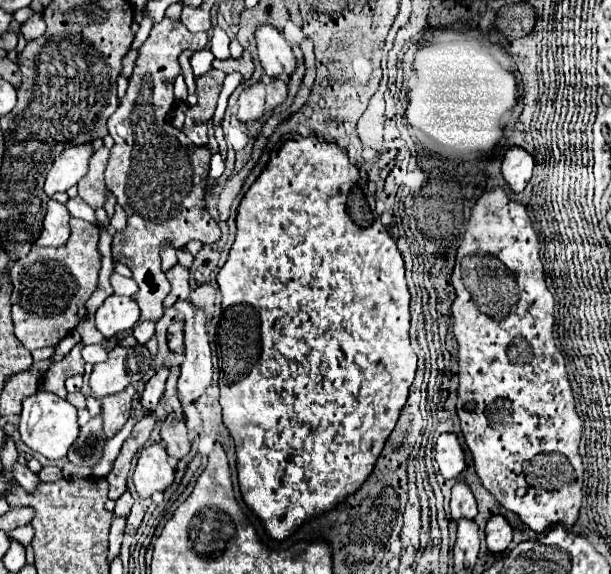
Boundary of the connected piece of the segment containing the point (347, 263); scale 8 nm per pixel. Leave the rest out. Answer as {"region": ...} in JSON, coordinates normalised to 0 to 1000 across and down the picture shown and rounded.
{"region":[[[480,232],[463,246],[463,260],[440,277],[434,298],[401,336],[388,371],[388,416],[378,430],[372,458],[355,479],[355,493],[365,514],[365,549],[352,584],[362,650],[358,702],[365,709],[365,740],[385,768],[394,866],[404,883],[427,904],[434,929],[447,943],[460,946],[476,936],[499,908],[525,901],[529,894],[561,876],[571,862],[588,855],[588,848],[610,824],[627,775],[646,747],[682,646],[682,618],[669,598],[673,514],[663,490],[663,462],[646,420],[624,392],[624,378],[614,368],[614,350],[601,343],[601,319],[588,312],[588,298],[581,287],[574,287],[568,267],[552,253],[525,249],[516,235],[493,239]]]}

